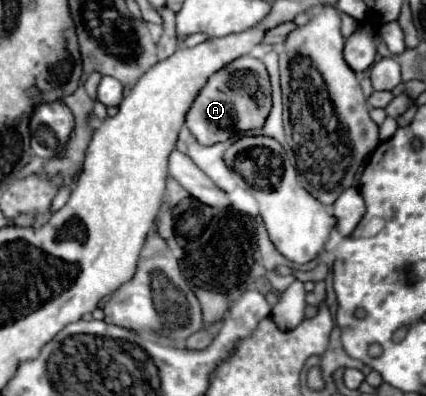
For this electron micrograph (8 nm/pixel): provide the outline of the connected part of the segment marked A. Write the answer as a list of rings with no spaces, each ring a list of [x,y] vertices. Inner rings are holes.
[[[243,55],[235,59],[229,67],[217,71],[207,81],[207,85],[201,89],[193,107],[187,113],[187,127],[201,145],[215,145],[227,141],[229,137],[241,131],[261,129],[269,111],[271,111],[269,73],[263,61],[251,55]],[[231,79],[233,79],[233,87],[231,87]]]

